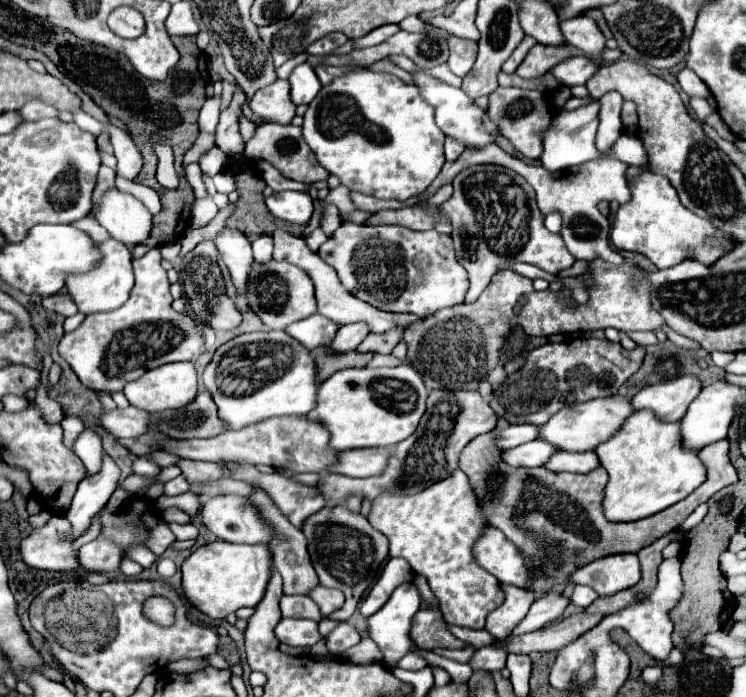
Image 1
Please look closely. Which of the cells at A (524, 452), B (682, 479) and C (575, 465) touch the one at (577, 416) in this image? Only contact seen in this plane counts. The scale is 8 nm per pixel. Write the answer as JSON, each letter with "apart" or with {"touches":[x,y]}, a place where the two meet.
{"A":{"touches":[548,442]},"B":{"touches":[615,431]},"C":{"touches":[576,451]}}

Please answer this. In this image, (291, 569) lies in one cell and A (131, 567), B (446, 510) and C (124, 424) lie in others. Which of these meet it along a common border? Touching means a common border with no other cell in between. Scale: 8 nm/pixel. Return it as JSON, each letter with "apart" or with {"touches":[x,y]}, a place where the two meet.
{"A":"apart","B":"apart","C":"apart"}

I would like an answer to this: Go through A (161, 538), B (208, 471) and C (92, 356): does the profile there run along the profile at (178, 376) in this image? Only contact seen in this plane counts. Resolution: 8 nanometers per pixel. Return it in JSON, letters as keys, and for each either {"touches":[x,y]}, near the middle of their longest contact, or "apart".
{"A":"apart","B":"apart","C":{"touches":[157,367]}}

